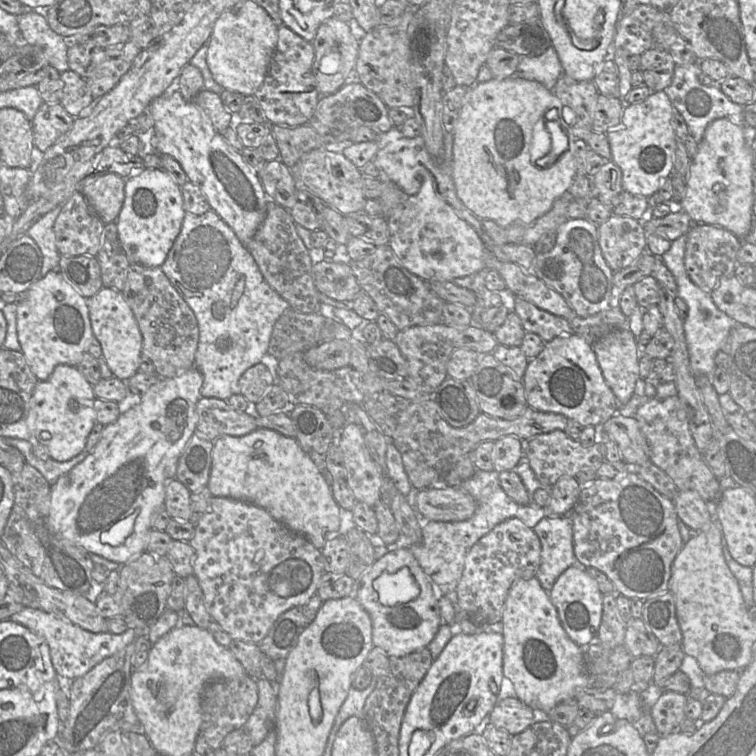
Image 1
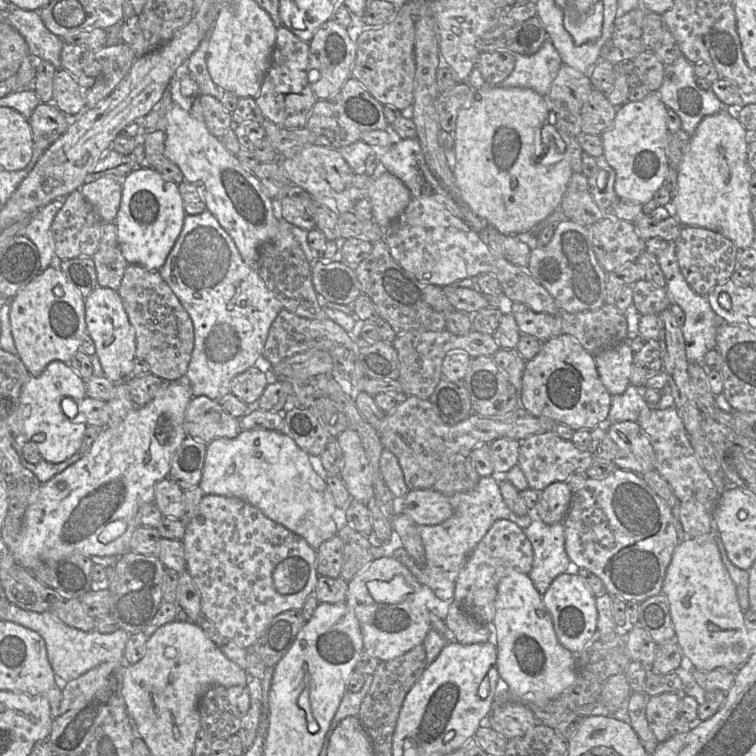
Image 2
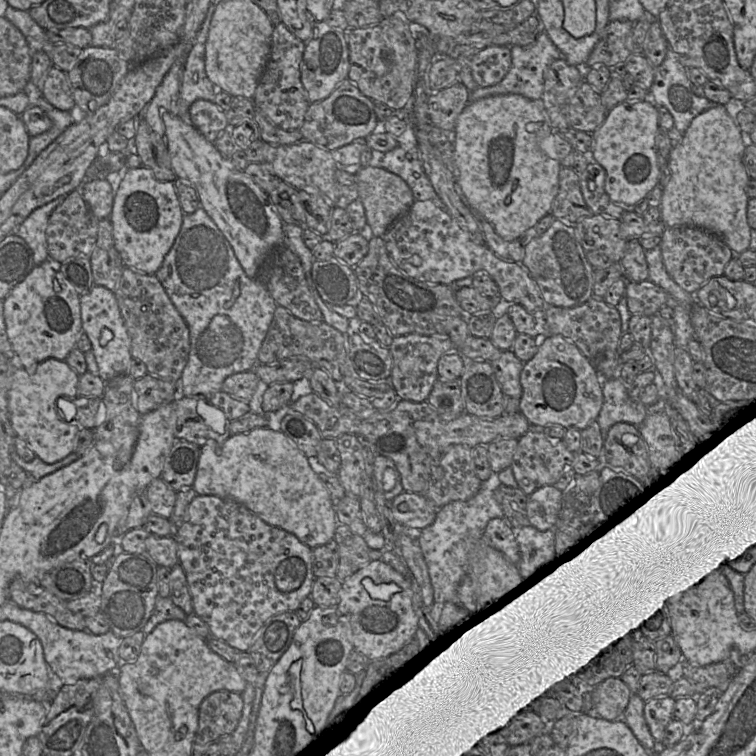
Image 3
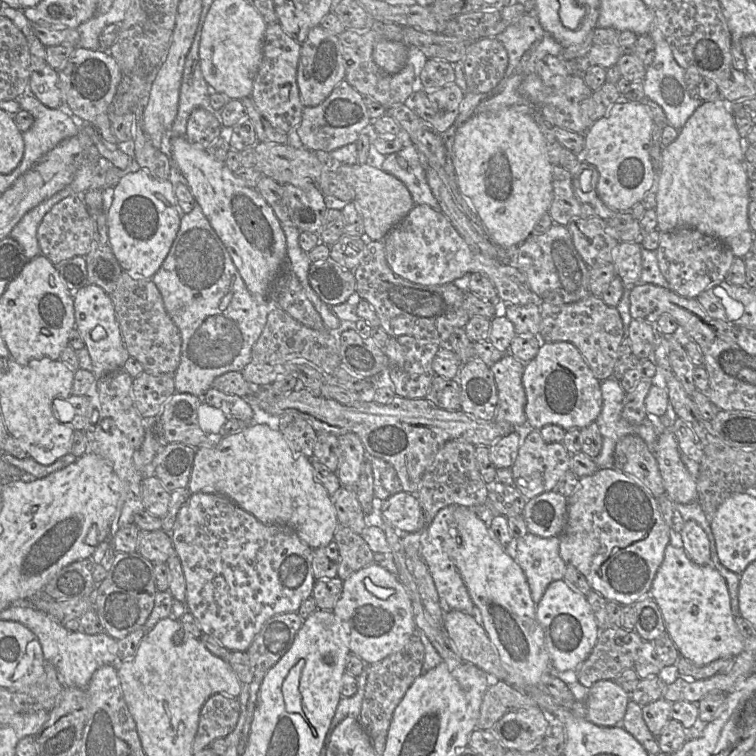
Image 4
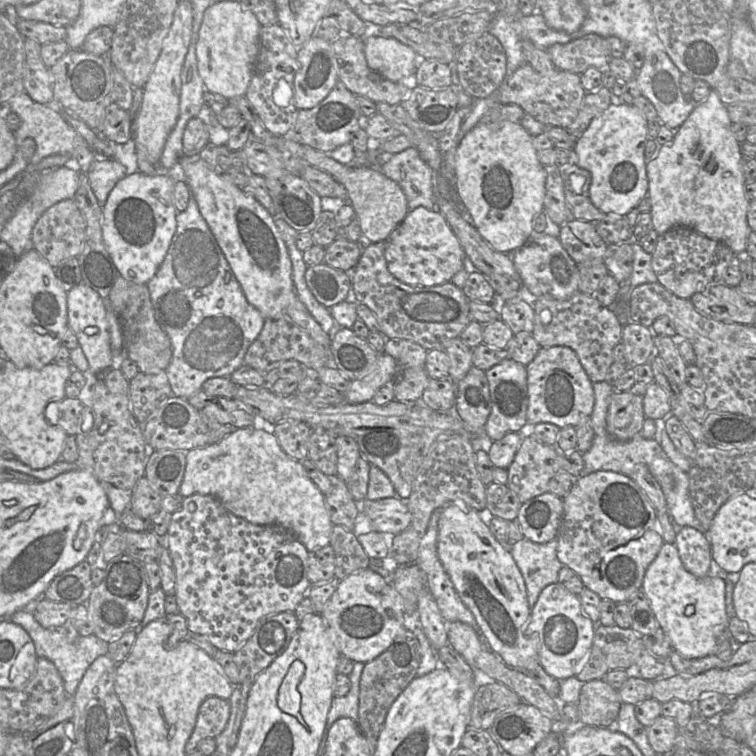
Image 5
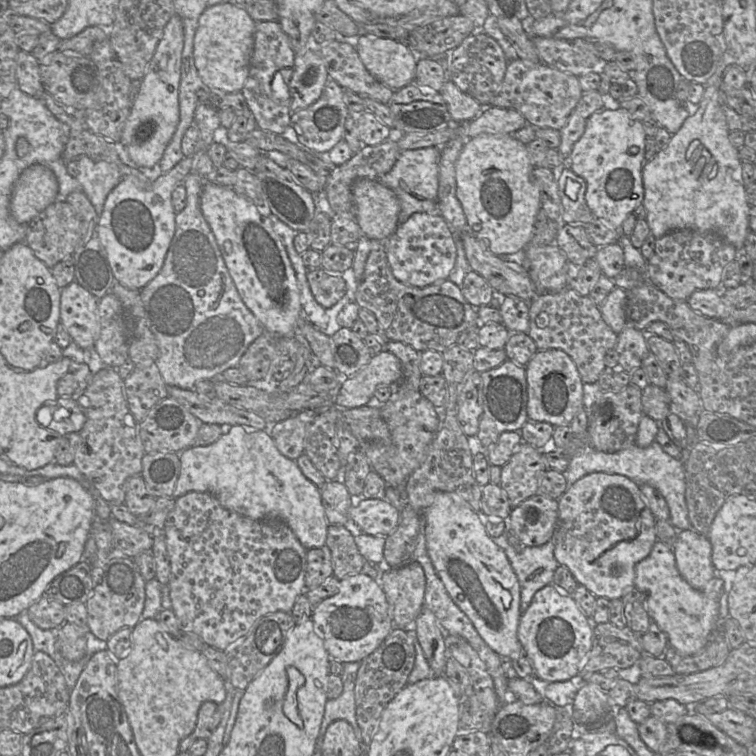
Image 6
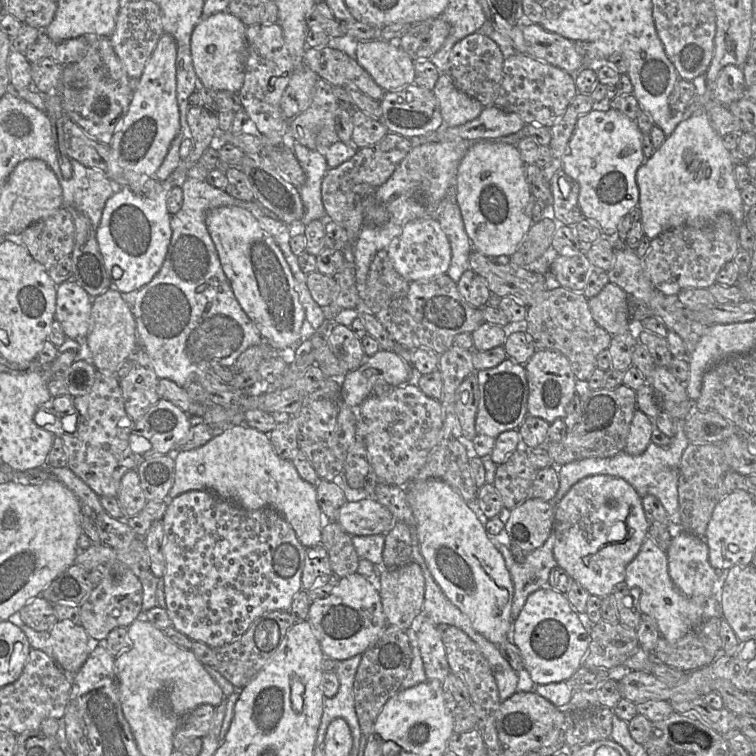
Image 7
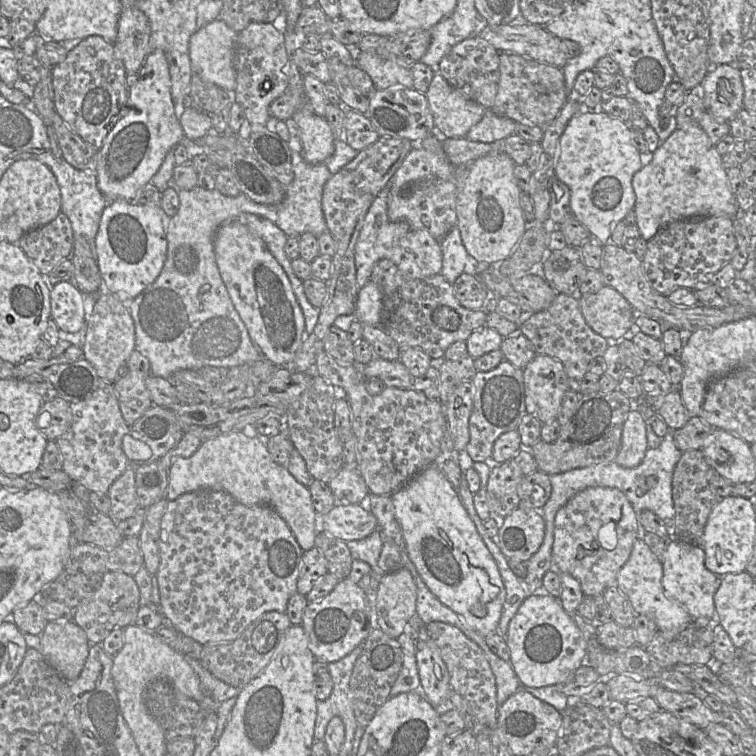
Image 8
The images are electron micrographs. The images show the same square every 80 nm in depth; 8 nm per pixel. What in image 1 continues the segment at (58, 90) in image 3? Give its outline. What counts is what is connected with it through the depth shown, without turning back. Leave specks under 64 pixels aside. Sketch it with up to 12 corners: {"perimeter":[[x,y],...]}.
{"perimeter":[[67,70],[60,104],[76,118],[94,101],[86,80]]}

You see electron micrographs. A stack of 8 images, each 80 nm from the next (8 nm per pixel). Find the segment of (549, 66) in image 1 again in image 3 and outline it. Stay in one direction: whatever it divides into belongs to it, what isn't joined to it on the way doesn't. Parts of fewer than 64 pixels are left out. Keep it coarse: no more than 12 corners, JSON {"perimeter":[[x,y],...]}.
{"perimeter":[[543,30],[510,47],[505,77],[470,92],[469,102],[519,94],[542,100],[544,70],[561,52]]}

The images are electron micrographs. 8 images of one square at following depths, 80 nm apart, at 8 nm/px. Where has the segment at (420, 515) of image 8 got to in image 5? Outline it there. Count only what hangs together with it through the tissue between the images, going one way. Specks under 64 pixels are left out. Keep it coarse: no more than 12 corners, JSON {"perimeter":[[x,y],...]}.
{"perimeter":[[445,505],[437,553],[488,647],[537,659],[531,611],[486,510]]}

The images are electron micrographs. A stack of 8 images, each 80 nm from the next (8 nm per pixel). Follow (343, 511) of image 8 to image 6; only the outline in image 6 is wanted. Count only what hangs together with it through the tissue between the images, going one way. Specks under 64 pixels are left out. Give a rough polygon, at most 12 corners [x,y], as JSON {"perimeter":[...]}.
{"perimeter":[[363,499],[349,510],[351,525],[387,536],[400,511],[381,499]]}

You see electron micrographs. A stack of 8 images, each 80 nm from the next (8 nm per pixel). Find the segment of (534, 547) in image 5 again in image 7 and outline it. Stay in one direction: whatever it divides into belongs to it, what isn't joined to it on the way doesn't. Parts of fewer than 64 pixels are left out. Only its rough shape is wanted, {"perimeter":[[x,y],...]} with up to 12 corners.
{"perimeter":[[552,533],[516,562],[511,550],[491,540],[513,583],[512,620],[527,597],[547,587],[557,566]]}

